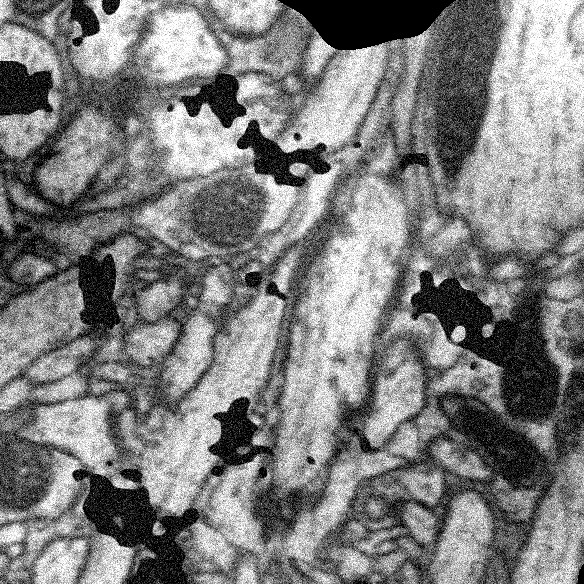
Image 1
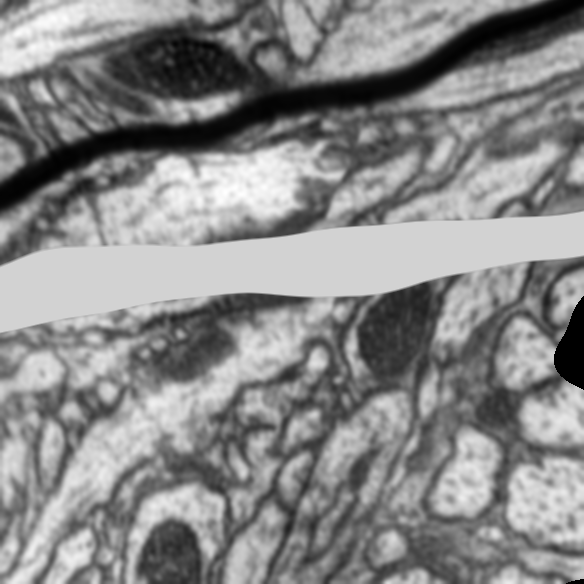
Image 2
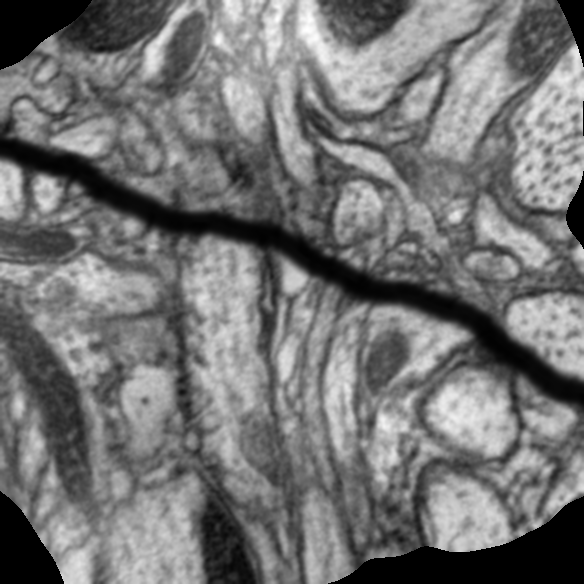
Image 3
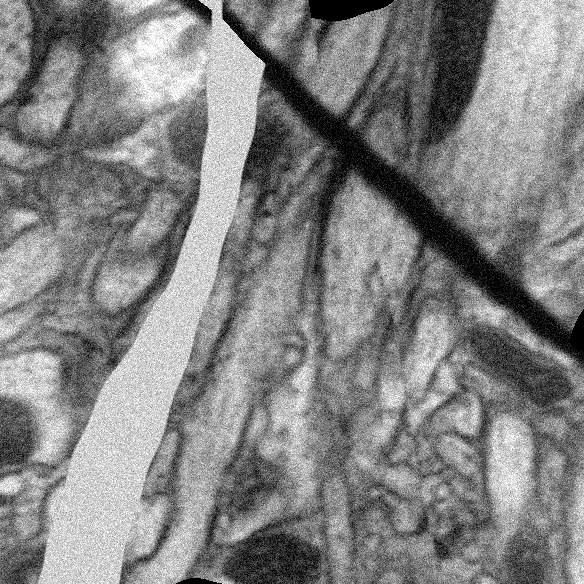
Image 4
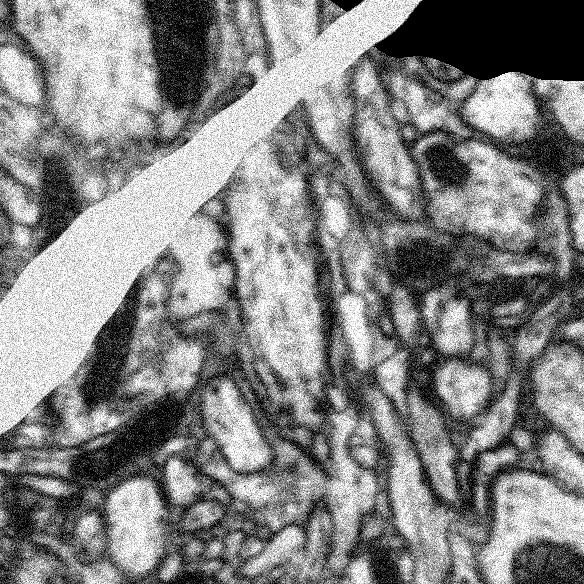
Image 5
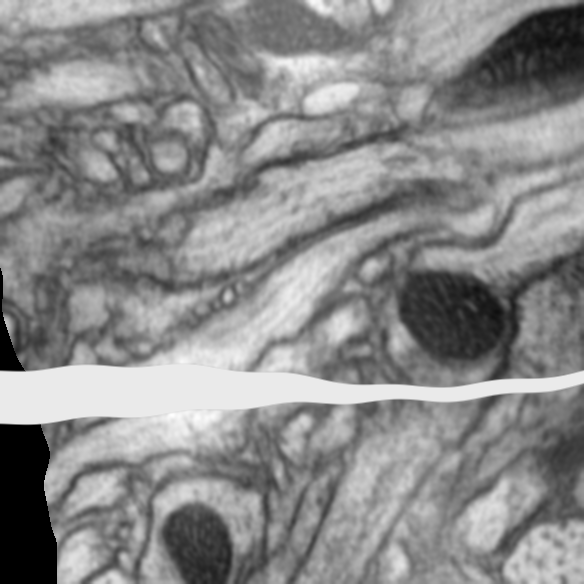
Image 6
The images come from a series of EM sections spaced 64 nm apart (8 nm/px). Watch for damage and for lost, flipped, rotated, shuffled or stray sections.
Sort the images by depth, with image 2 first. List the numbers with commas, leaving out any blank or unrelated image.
2, 6, 1, 4, 5, 3

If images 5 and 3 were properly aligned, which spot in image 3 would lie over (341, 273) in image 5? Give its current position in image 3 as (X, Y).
(286, 312)

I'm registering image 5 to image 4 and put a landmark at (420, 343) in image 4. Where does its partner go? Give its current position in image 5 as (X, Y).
(233, 413)

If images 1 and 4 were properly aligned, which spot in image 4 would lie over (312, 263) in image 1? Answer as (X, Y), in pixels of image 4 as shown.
(344, 179)

